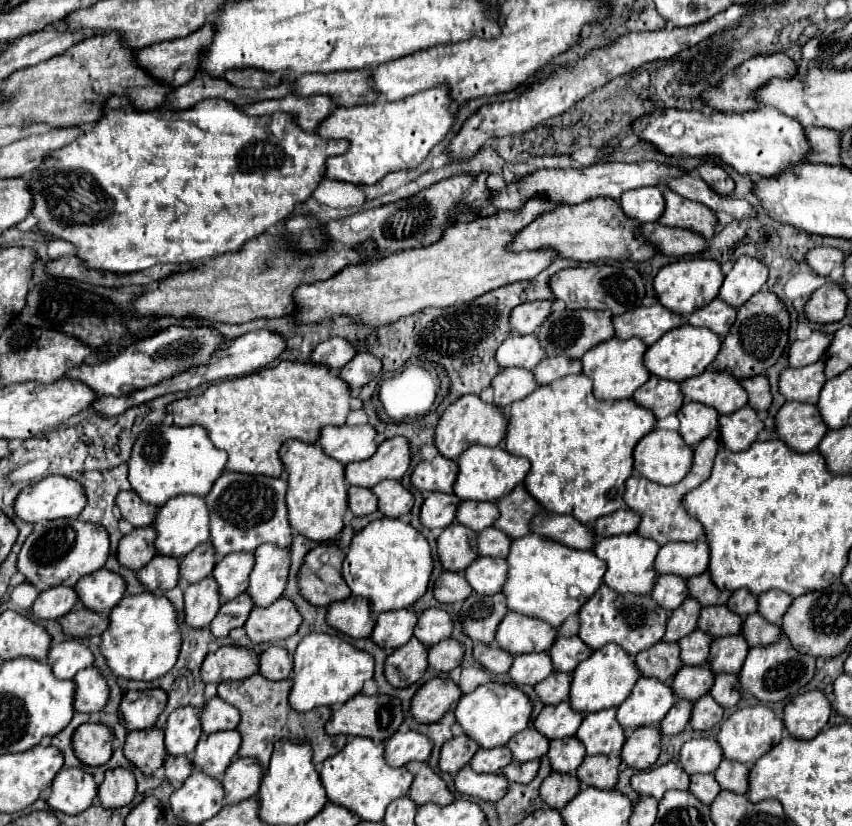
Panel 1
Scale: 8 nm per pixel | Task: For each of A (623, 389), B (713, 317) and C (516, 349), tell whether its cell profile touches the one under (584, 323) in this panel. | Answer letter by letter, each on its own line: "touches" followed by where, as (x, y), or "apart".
A: touches (595, 345)
B: apart
C: touches (538, 344)

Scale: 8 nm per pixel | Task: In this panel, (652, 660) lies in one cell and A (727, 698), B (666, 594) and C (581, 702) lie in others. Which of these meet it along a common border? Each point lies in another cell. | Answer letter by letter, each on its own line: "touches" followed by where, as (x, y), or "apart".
A: apart
B: apart
C: touches (635, 667)

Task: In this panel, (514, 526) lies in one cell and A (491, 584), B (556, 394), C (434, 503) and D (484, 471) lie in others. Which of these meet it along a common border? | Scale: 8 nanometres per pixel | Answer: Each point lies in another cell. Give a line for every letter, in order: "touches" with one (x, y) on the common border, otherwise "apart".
A: apart
B: touches (532, 496)
C: apart
D: touches (509, 491)

